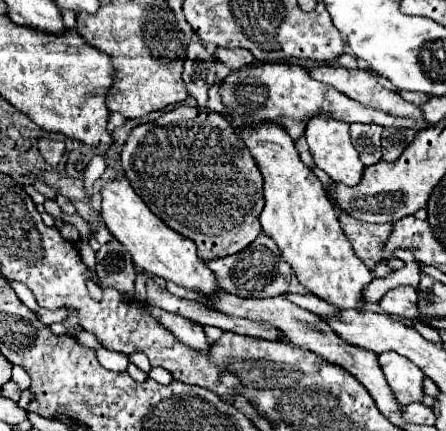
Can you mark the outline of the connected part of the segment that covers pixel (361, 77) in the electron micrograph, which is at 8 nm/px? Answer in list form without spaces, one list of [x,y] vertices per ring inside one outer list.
[[[315,66],[311,68],[311,76],[319,82],[325,82],[339,92],[347,94],[349,98],[361,102],[367,108],[381,110],[385,114],[393,114],[397,118],[411,118],[411,120],[423,120],[423,112],[417,104],[405,102],[399,92],[387,90],[369,72],[365,70],[347,70],[341,66]]]

